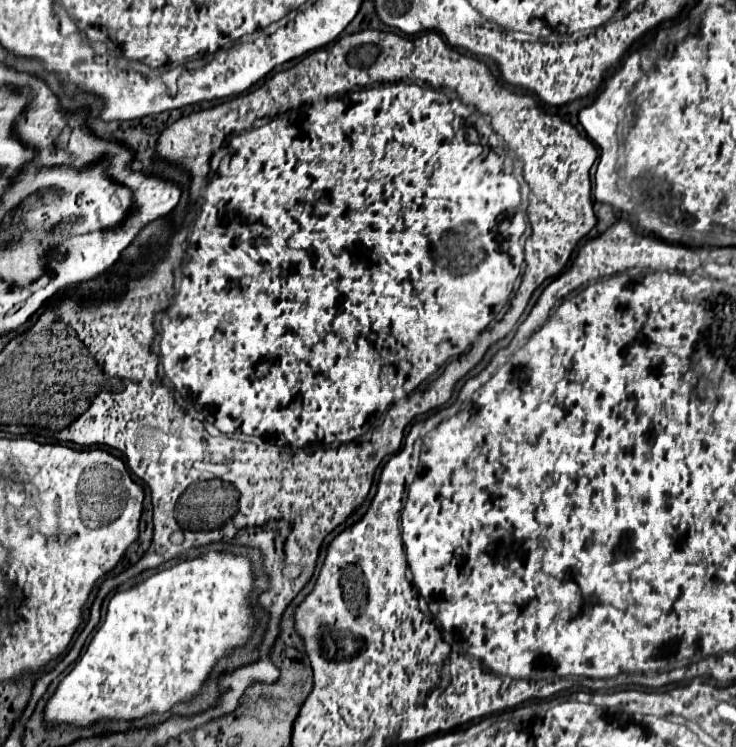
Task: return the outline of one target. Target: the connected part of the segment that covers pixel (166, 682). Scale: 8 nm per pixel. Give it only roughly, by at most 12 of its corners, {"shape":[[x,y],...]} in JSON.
{"shape":[[251,561],[117,591],[47,723],[187,701],[253,631]]}

